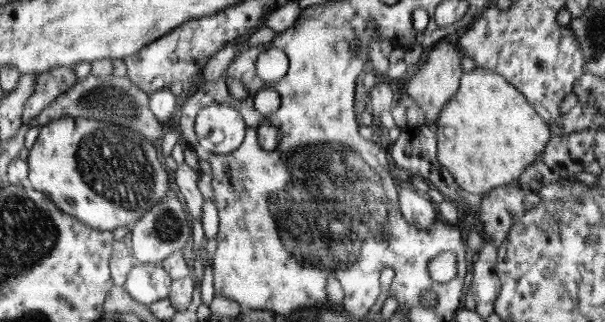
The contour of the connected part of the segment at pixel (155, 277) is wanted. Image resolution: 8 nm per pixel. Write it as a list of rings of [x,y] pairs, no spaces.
[[[136,264],[125,284],[134,300],[150,306],[163,301],[170,294],[171,275],[162,264]]]

